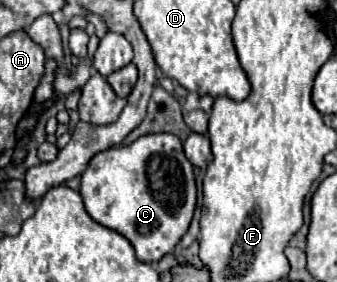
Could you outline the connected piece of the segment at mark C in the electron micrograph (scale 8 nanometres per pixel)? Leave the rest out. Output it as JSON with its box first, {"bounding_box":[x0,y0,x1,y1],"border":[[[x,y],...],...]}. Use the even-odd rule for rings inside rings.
{"bounding_box":[80,134,196,264],"border":[[[146,134],[128,146],[114,146],[98,152],[82,174],[80,194],[84,198],[86,212],[98,224],[126,236],[136,250],[136,258],[152,264],[158,262],[164,254],[172,252],[178,240],[186,234],[196,208],[196,178],[192,164],[184,156],[180,138],[174,134]]]}

